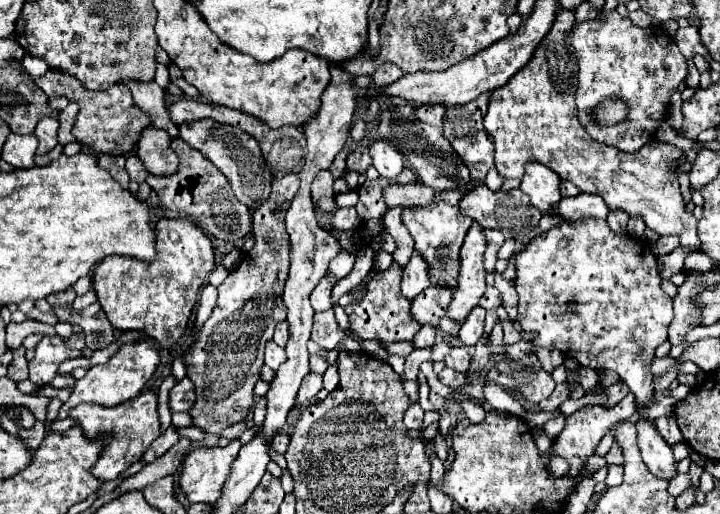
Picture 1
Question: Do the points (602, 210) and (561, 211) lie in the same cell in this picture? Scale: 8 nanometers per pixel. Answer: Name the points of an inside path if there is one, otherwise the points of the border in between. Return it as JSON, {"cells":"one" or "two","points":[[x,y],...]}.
{"cells":"one","points":[[581,206]]}

